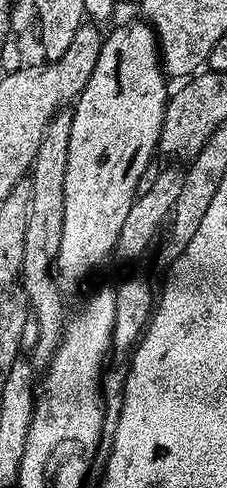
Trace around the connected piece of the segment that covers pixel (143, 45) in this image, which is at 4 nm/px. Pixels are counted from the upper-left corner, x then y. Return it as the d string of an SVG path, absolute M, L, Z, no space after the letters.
M143 20L128 22L125 26L120 26L117 30L107 31L102 52L98 56L98 64L94 64L94 76L86 84L86 88L81 92L79 98L74 103L72 110L72 127L70 128L70 160L66 160L66 216L62 216L62 244L58 247L56 265L54 273L65 287L72 286L75 282L80 282L107 254L111 255L116 249L118 232L122 232L122 223L126 221L126 216L130 213L132 203L136 201L138 195L138 180L146 172L146 168L157 157L160 144L160 133L162 132L162 120L164 119L164 108L168 105L170 97L169 83L166 81L164 67L160 61L160 44L156 40L156 33L152 27Z

